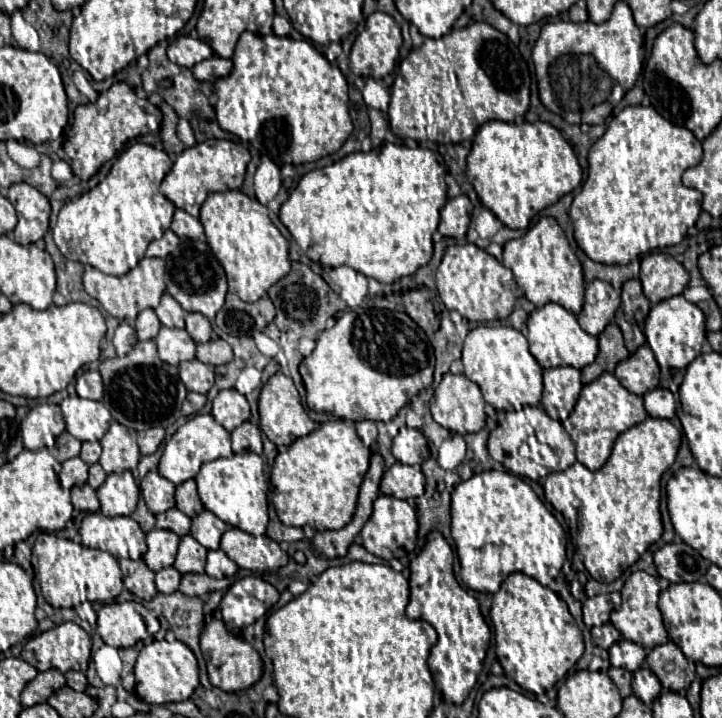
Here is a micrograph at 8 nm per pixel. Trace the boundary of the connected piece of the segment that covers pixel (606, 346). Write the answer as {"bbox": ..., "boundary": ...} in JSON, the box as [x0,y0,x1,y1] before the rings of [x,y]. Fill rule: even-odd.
{"bbox":[582,324,628,384],"boundary":[[[616,324],[606,326],[606,330],[598,336],[598,340],[600,340],[598,358],[594,360],[594,364],[590,364],[590,366],[586,366],[586,370],[582,370],[582,382],[584,384],[594,382],[604,372],[612,372],[618,362],[628,358],[628,350],[624,346],[622,332]]]}

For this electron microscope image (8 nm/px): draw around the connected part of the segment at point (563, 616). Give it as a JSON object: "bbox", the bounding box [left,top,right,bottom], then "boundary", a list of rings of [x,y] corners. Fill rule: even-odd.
{"bbox":[490,572,584,696],"boundary":[[[514,572],[502,582],[500,590],[492,596],[490,618],[494,624],[496,656],[500,666],[504,668],[504,674],[534,696],[542,696],[546,690],[554,688],[554,684],[562,680],[568,674],[568,670],[572,670],[576,662],[580,660],[580,656],[584,654],[582,632],[576,626],[576,620],[572,618],[572,614],[568,612],[566,602],[558,594],[554,594],[550,588],[538,584],[534,578],[526,574]]]}

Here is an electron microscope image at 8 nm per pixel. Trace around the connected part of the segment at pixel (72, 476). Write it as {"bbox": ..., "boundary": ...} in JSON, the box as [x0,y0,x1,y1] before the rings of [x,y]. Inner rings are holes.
{"bbox":[60,458,88,490],"boundary":[[[70,458],[62,464],[60,472],[60,484],[64,490],[70,490],[74,486],[84,486],[88,480],[88,464],[80,458]]]}

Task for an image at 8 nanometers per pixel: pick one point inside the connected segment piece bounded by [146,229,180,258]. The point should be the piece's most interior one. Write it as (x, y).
(163, 247)

